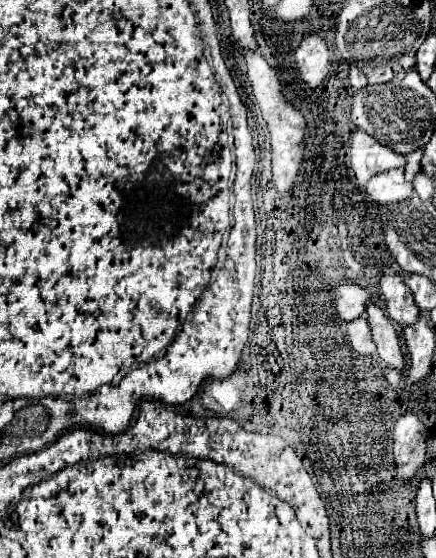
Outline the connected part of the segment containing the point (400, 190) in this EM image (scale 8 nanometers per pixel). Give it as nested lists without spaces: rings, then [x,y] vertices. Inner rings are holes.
[[[395,168],[383,174],[375,174],[367,184],[367,192],[379,204],[393,204],[409,200],[413,196],[413,184],[405,182],[403,168]]]

